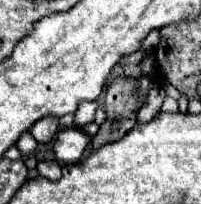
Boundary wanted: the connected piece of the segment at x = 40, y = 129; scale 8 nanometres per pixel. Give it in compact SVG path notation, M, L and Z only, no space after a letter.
M41 118L33 128L31 128L31 134L33 138L39 142L39 144L49 144L53 140L53 136L57 134L57 118Z

